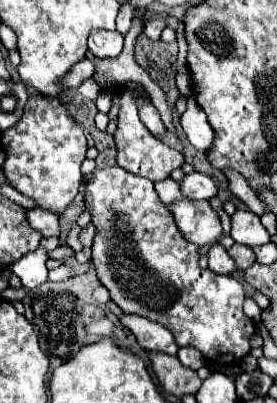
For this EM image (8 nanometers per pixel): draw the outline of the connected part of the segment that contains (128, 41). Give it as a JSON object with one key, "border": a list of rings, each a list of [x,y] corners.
{"border":[[[136,17],[132,22],[130,30],[125,35],[124,50],[122,50],[122,54],[118,58],[98,59],[90,50],[87,50],[86,57],[96,61],[94,80],[96,80],[96,84],[102,90],[112,90],[114,86],[120,86],[120,84],[130,82],[130,80],[140,82],[148,90],[154,106],[160,110],[160,116],[162,116],[164,124],[168,126],[168,130],[170,132],[176,132],[176,128],[172,124],[172,110],[170,110],[170,106],[166,102],[164,90],[156,82],[152,82],[152,78],[148,76],[148,72],[142,70],[136,64],[136,60],[134,60],[134,45],[141,32],[142,22]]]}

